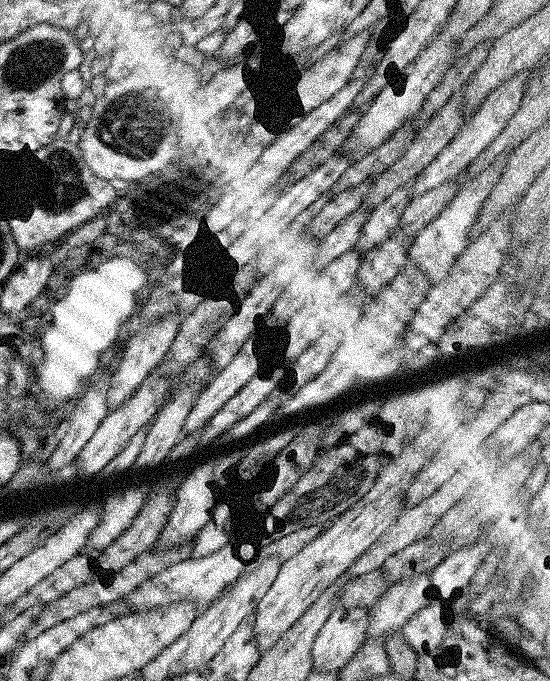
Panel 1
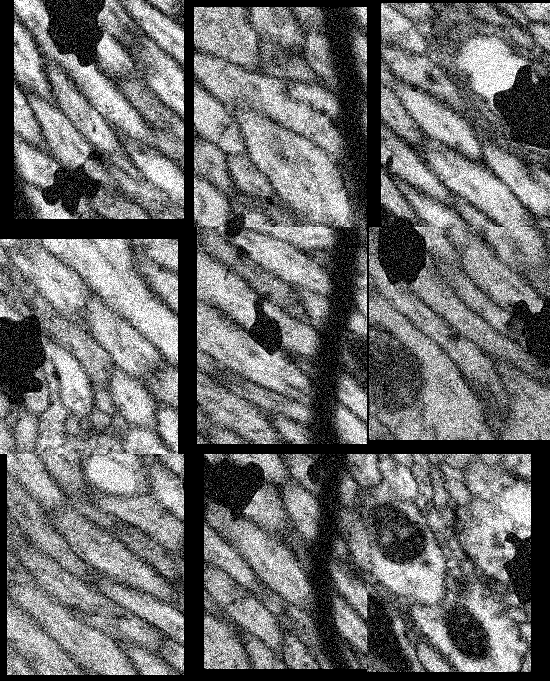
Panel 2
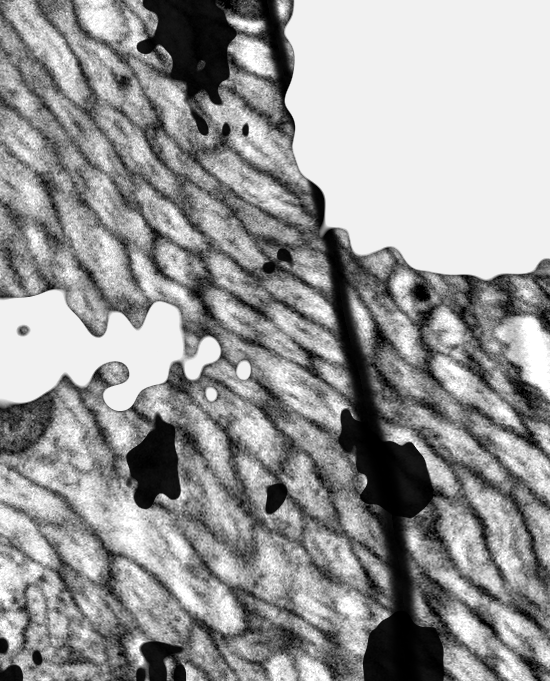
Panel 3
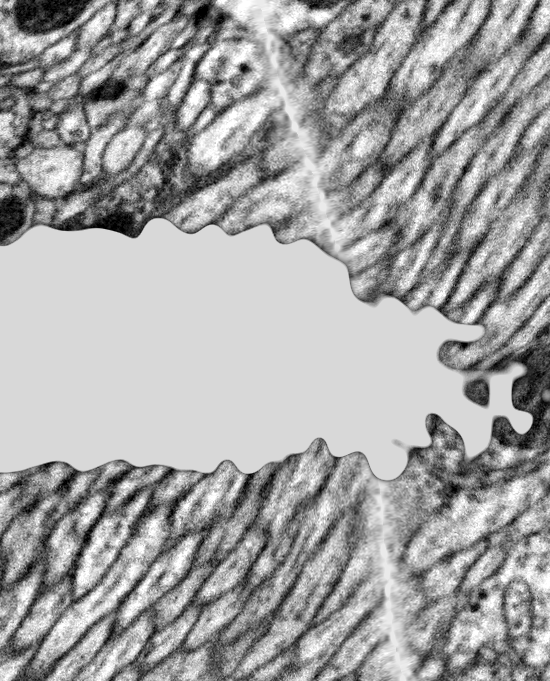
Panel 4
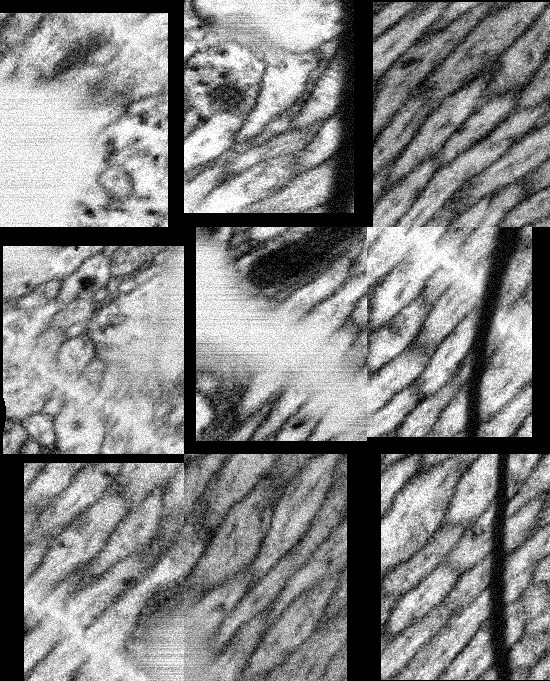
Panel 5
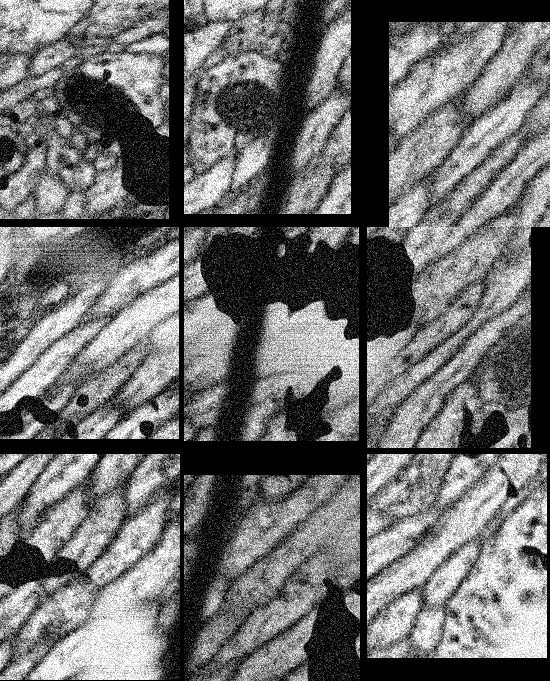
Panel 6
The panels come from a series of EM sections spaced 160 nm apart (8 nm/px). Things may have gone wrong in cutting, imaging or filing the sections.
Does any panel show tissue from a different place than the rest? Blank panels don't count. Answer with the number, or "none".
none

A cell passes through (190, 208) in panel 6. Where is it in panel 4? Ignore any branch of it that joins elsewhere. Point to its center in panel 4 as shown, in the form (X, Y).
(223, 140)

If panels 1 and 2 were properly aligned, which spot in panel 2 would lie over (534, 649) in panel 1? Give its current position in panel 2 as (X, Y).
(30, 440)

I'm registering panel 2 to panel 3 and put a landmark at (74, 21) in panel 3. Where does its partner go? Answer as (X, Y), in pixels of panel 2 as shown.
(76, 479)

